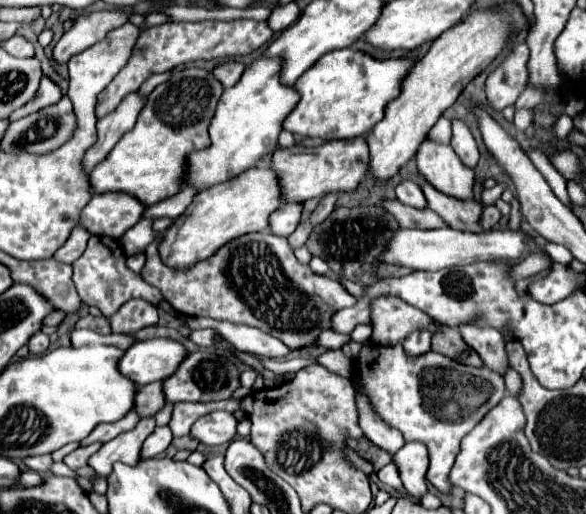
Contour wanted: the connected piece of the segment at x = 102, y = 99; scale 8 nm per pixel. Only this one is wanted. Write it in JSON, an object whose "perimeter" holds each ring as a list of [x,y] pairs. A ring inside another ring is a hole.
{"perimeter":[[[238,19],[238,21],[198,21],[198,23],[164,23],[154,25],[138,37],[128,63],[120,69],[120,73],[110,81],[110,85],[98,95],[96,117],[102,119],[104,115],[112,113],[120,101],[138,91],[138,87],[154,73],[170,71],[176,65],[198,61],[198,59],[232,59],[250,55],[252,51],[260,49],[264,43],[272,39],[272,29],[266,21],[252,21],[252,19]]]}

